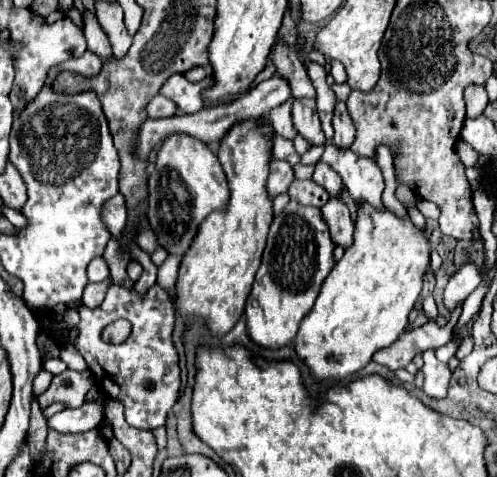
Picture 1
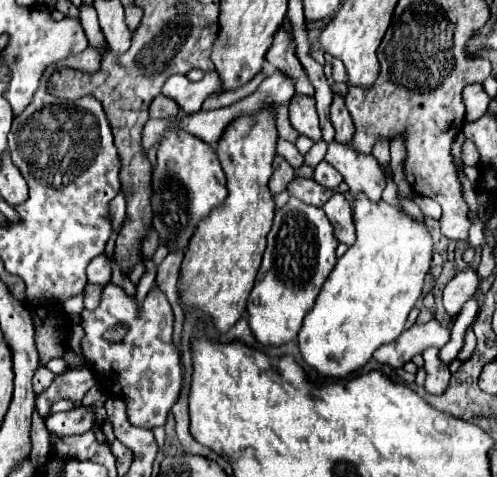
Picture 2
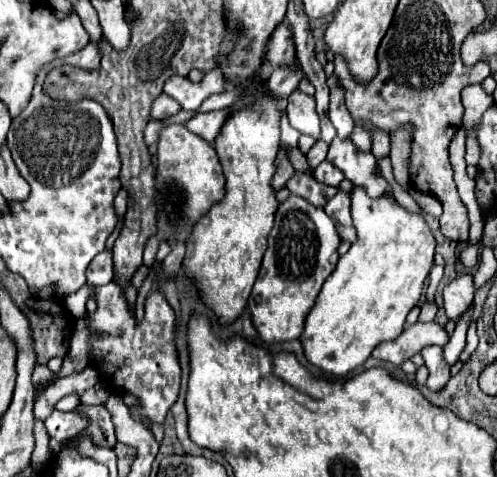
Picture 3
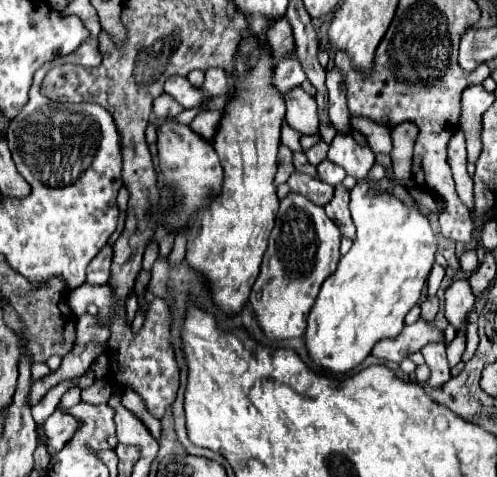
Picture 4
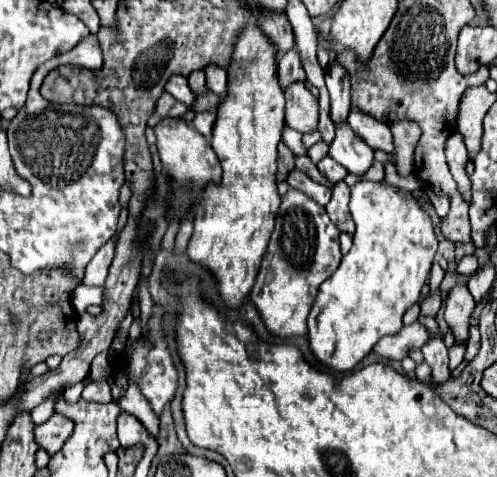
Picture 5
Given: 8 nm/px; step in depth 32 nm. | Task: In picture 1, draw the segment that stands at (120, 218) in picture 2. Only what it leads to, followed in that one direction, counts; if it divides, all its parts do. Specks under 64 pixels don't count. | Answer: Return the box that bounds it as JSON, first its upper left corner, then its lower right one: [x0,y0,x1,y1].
[102,194,126,240]

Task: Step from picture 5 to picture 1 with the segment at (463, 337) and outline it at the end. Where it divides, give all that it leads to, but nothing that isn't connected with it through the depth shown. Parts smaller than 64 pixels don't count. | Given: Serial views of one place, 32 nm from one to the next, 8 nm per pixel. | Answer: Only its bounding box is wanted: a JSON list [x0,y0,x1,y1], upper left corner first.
[444,264,480,312]

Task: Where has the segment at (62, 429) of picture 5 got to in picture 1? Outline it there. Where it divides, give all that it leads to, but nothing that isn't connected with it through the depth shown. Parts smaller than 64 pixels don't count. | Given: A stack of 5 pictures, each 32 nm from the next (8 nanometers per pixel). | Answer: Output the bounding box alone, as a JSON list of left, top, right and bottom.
[48,400,104,434]

